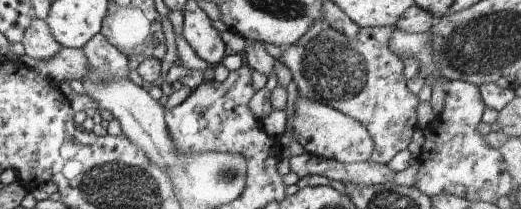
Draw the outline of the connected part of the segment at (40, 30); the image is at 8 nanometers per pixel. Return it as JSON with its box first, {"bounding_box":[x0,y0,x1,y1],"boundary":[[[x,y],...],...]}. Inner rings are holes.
{"bounding_box":[22,19,61,62],"boundary":[[[42,19],[31,22],[29,28],[25,30],[22,44],[24,54],[29,58],[39,60],[39,62],[47,62],[61,50],[61,44],[53,38],[53,32],[49,30],[48,24]]]}

